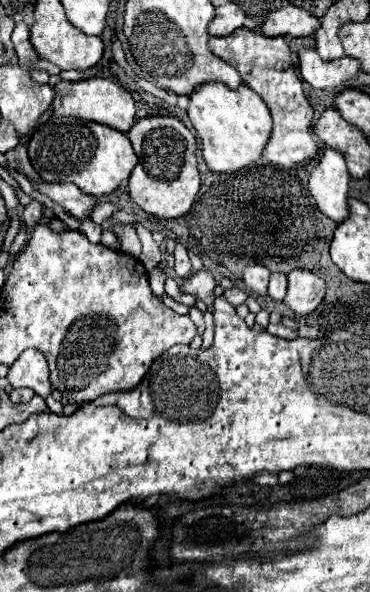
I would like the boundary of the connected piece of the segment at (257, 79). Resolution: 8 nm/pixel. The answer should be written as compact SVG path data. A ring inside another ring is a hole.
M240 29L234 31L228 37L210 37L208 45L214 55L236 67L244 79L244 83L254 89L262 101L268 105L272 119L274 119L274 129L272 137L264 149L264 157L270 163L282 165L282 167L296 167L302 165L310 159L316 157L318 145L312 137L312 117L314 109L310 101L304 95L302 81L298 79L292 63L292 53L290 45L286 43L284 37L264 37L262 33Z

